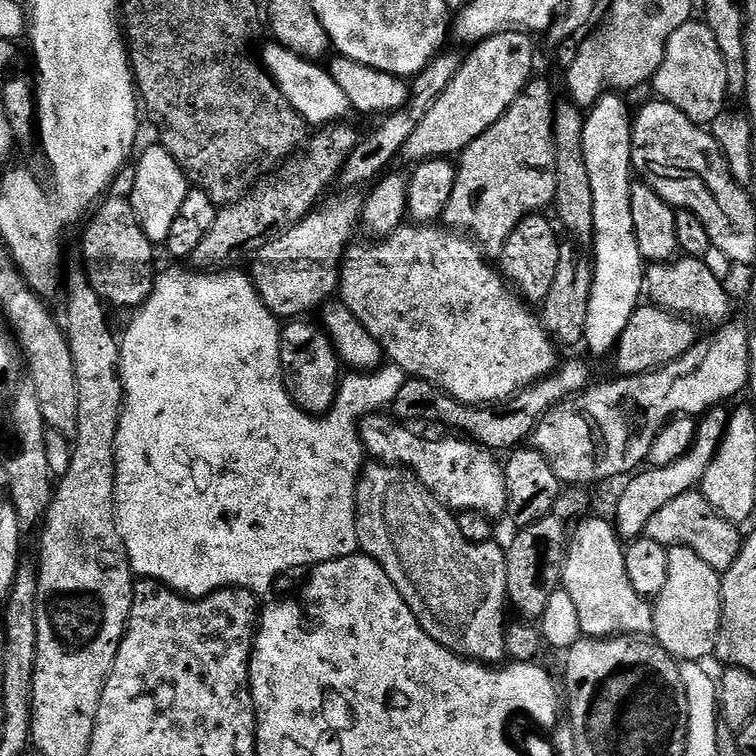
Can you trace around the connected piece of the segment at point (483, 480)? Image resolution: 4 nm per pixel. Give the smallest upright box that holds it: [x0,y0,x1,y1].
[360,411,508,518]

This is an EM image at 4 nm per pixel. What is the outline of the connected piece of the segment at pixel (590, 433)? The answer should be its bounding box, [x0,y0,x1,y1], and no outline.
[530,322,750,486]

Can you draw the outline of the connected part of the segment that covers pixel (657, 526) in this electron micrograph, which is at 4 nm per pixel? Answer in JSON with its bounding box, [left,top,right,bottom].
[646,490,742,574]

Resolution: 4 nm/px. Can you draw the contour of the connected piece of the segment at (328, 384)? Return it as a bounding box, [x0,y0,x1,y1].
[280,318,342,416]

